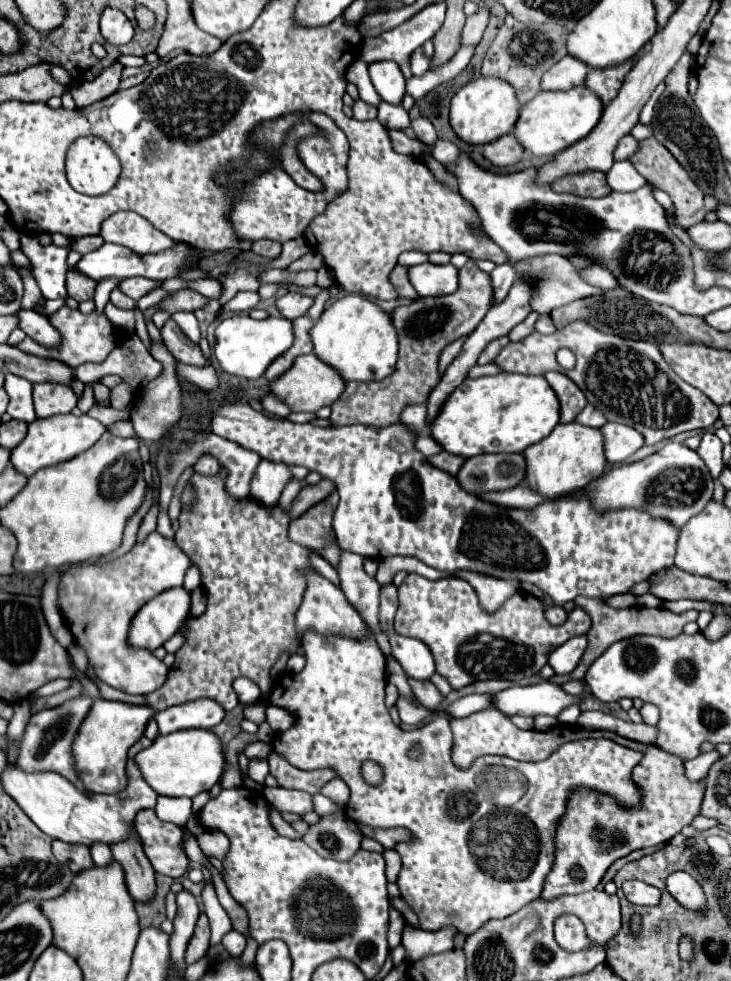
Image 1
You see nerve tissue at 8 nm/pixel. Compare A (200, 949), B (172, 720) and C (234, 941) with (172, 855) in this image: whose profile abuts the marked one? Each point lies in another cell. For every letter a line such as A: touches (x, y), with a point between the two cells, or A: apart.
A: apart
B: apart
C: apart

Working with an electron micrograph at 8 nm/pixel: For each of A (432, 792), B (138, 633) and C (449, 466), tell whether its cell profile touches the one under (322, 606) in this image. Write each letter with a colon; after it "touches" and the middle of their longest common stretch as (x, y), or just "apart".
A: touches (332, 633)
B: apart
C: apart

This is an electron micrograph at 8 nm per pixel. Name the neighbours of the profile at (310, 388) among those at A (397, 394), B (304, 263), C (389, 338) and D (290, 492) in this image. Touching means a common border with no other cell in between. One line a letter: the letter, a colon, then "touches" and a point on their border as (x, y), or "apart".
A: touches (340, 394)
B: apart
C: touches (330, 366)
D: apart

